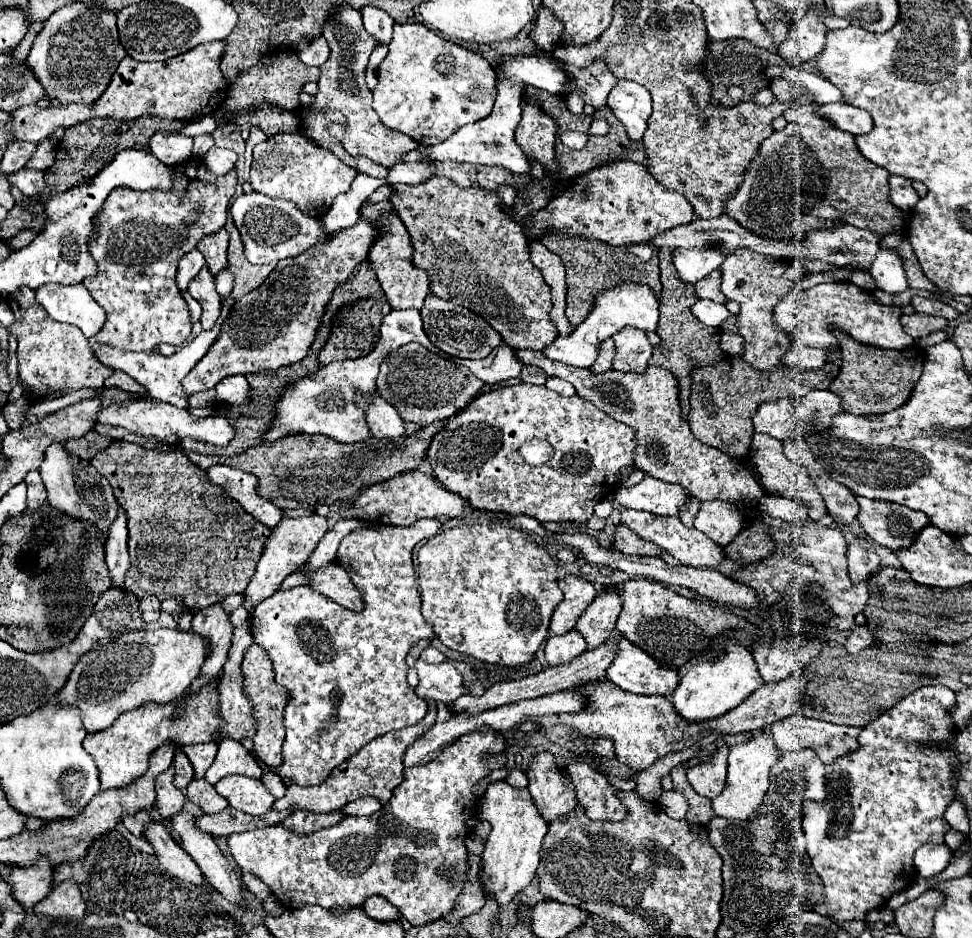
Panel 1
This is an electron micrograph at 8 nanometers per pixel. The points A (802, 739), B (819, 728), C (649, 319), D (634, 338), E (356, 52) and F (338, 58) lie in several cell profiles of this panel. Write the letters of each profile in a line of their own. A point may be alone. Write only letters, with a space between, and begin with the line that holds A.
A B
C
D
E F

